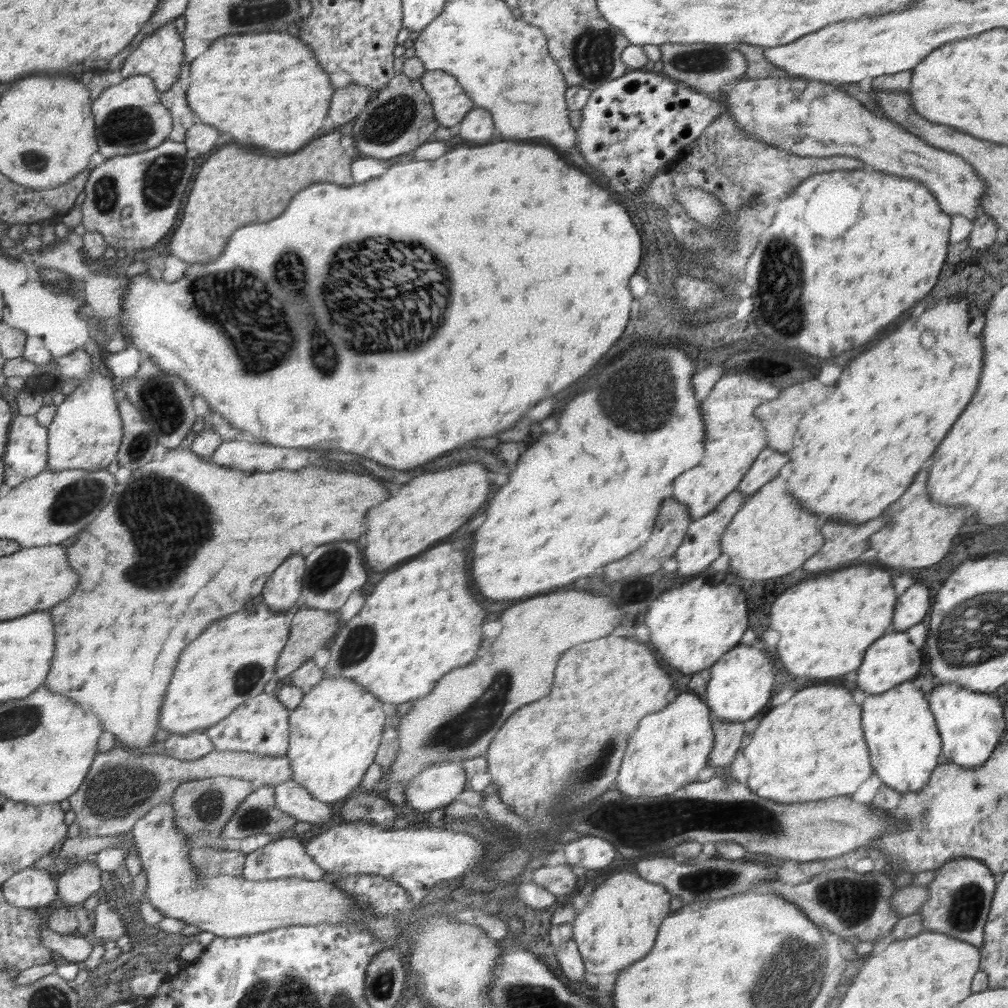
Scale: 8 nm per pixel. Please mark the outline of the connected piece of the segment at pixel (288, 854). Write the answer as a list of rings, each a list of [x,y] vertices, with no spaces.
[[[291,834],[246,855],[242,877],[254,881],[285,877],[320,881],[325,874],[306,854],[305,846],[296,835]]]

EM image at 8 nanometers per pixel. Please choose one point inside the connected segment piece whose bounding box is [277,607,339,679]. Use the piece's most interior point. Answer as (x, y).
(310, 628)

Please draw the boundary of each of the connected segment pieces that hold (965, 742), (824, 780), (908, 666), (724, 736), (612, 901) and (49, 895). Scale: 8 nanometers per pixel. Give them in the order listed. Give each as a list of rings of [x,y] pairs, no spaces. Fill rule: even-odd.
[[[937,682],[930,692],[930,706],[942,735],[941,763],[968,768],[980,766],[992,756],[1004,732],[1002,704],[986,693],[976,692],[956,683]]]
[[[810,686],[782,706],[772,708],[756,728],[743,754],[750,765],[748,787],[754,794],[792,805],[824,801],[857,792],[874,775],[869,750],[862,736],[860,706],[840,686]]]
[[[890,631],[882,642],[870,645],[870,654],[866,654],[866,662],[862,662],[862,670],[856,669],[857,684],[866,694],[886,693],[890,689],[906,681],[912,681],[922,666],[919,648],[914,648],[913,641],[906,631]]]
[[[713,720],[713,731],[716,735],[716,745],[710,753],[711,774],[722,777],[727,783],[736,781],[730,775],[730,764],[740,754],[742,738],[744,738],[743,723]]]
[[[620,872],[598,884],[590,903],[572,922],[573,941],[590,975],[620,974],[648,955],[656,944],[660,926],[670,912],[670,894],[664,885],[642,879],[634,872]]]
[[[34,867],[16,874],[2,889],[8,902],[18,908],[45,907],[60,896],[60,882],[52,878],[52,872]]]

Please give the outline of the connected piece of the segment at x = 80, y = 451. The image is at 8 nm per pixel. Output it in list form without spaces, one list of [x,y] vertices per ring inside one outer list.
[[[95,370],[88,379],[82,381],[81,386],[59,406],[54,424],[50,426],[50,471],[104,470],[117,460],[125,441],[125,423],[112,379]]]

